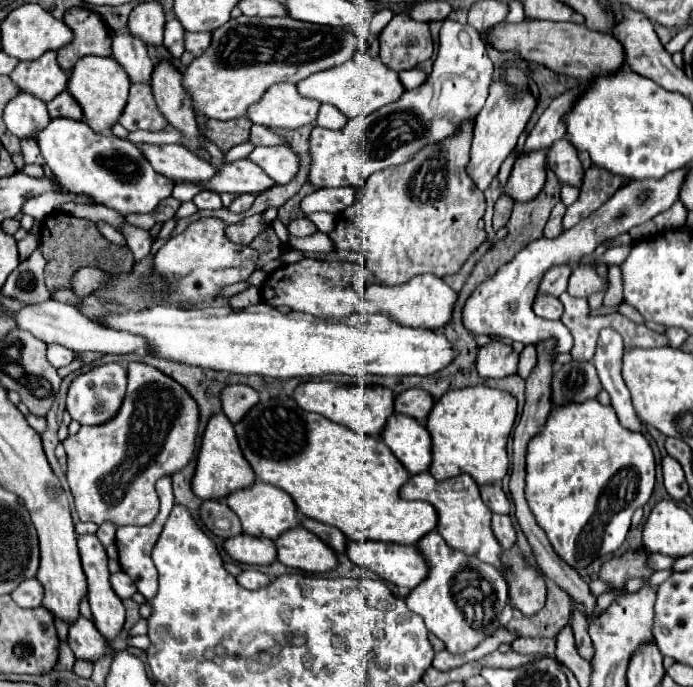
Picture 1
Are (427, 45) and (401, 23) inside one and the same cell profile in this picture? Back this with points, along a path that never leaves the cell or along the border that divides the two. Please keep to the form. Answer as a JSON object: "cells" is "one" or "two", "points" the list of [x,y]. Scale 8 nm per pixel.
{"cells":"one","points":[[415,30]]}

